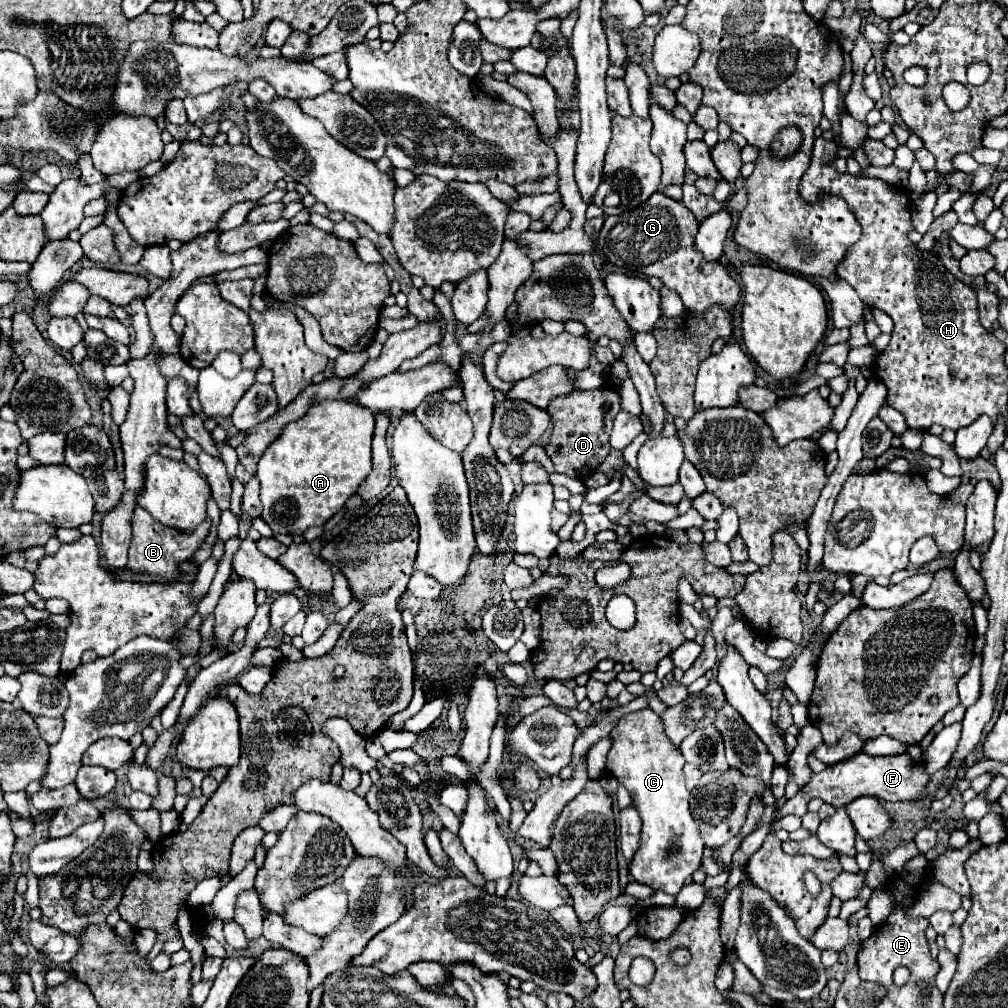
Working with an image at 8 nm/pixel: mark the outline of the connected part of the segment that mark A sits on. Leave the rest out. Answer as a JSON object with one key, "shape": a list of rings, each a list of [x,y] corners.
{"shape":[[[323,401],[313,405],[305,417],[287,423],[281,435],[265,449],[257,463],[255,477],[261,485],[261,503],[263,513],[261,519],[275,533],[303,535],[311,525],[323,525],[331,519],[345,501],[357,491],[359,483],[371,473],[371,439],[375,429],[373,411],[365,411],[357,407],[357,403],[349,401]]]}

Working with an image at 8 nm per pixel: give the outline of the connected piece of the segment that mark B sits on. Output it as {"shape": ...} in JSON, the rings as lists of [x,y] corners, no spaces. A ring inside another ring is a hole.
{"shape":[[[135,505],[133,519],[131,519],[133,539],[131,539],[127,567],[131,573],[149,573],[155,577],[163,577],[165,581],[175,581],[181,575],[179,565],[189,561],[199,551],[199,547],[205,543],[205,539],[209,535],[209,529],[211,529],[211,517],[205,517],[205,521],[199,527],[185,533],[185,531],[177,531],[173,527],[165,527],[163,523],[153,519],[149,511]]]}

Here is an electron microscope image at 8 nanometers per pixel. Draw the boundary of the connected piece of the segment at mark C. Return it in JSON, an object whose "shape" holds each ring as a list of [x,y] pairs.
{"shape":[[[649,707],[619,719],[611,737],[613,747],[607,755],[607,771],[627,787],[643,821],[641,843],[629,871],[637,883],[677,895],[685,885],[685,879],[701,867],[705,849],[697,823],[689,811],[689,789],[685,787],[683,775],[685,759],[681,759],[679,749],[665,739],[661,719]]]}

